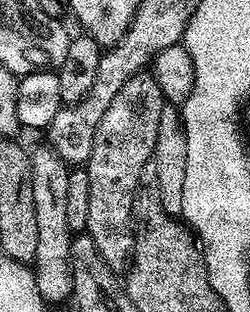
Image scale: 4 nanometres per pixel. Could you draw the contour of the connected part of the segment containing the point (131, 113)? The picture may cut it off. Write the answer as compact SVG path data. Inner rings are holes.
M140 73L134 75L125 85L121 85L121 93L113 97L109 109L105 109L105 117L101 117L101 125L97 125L93 137L93 153L89 153L85 164L89 173L89 221L86 234L97 241L97 253L105 257L105 261L116 273L128 270L129 260L134 253L135 219L134 203L135 195L139 191L142 170L147 163L152 162L157 145L157 125L161 121L161 113L165 106L165 100L161 89L150 74Z

